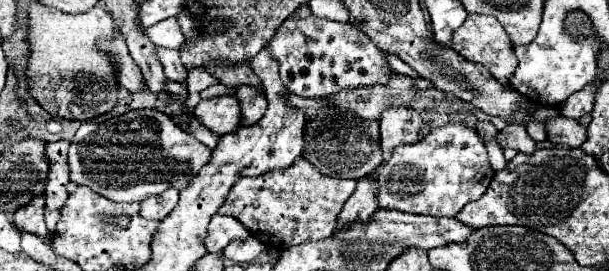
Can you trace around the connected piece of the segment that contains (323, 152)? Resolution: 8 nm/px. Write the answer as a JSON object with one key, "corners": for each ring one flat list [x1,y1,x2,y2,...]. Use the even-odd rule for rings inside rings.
{"corners":[[285,93,289,107,305,113,305,147,303,157,315,165,323,175,337,179,361,179,373,173,383,163,383,151,379,145,379,121,355,117,353,113,341,113,333,103,325,99,305,99]]}

